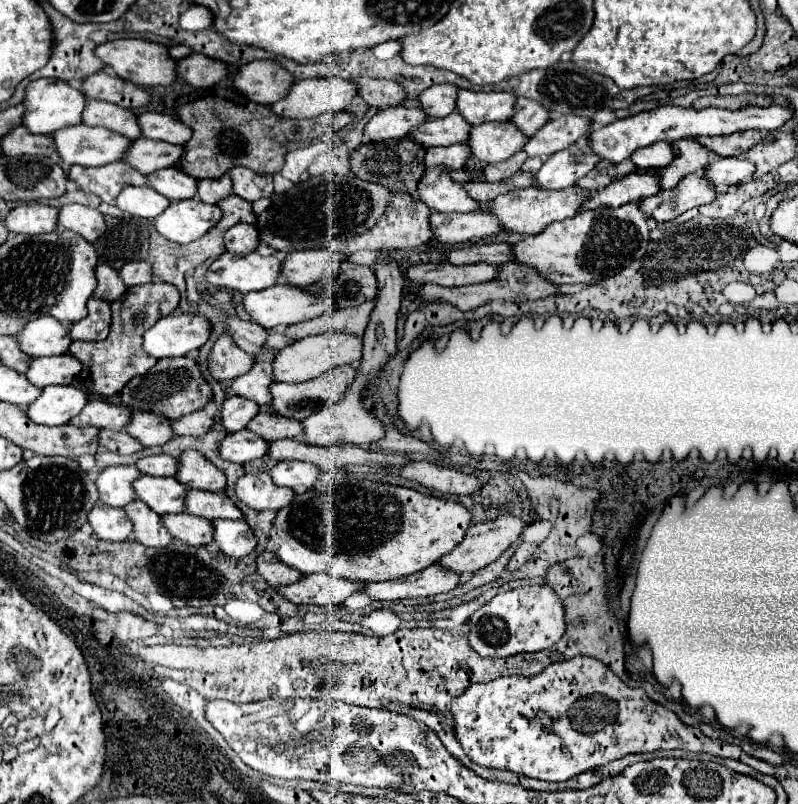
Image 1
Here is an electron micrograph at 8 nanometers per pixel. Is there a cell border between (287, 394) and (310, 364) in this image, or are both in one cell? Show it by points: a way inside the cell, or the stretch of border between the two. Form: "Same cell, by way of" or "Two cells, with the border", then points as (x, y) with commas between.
Two cells, with the border (273, 382), (300, 384), (320, 377), (320, 375), (331, 371), (333, 368), (339, 368), (339, 366), (344, 365), (354, 366)

